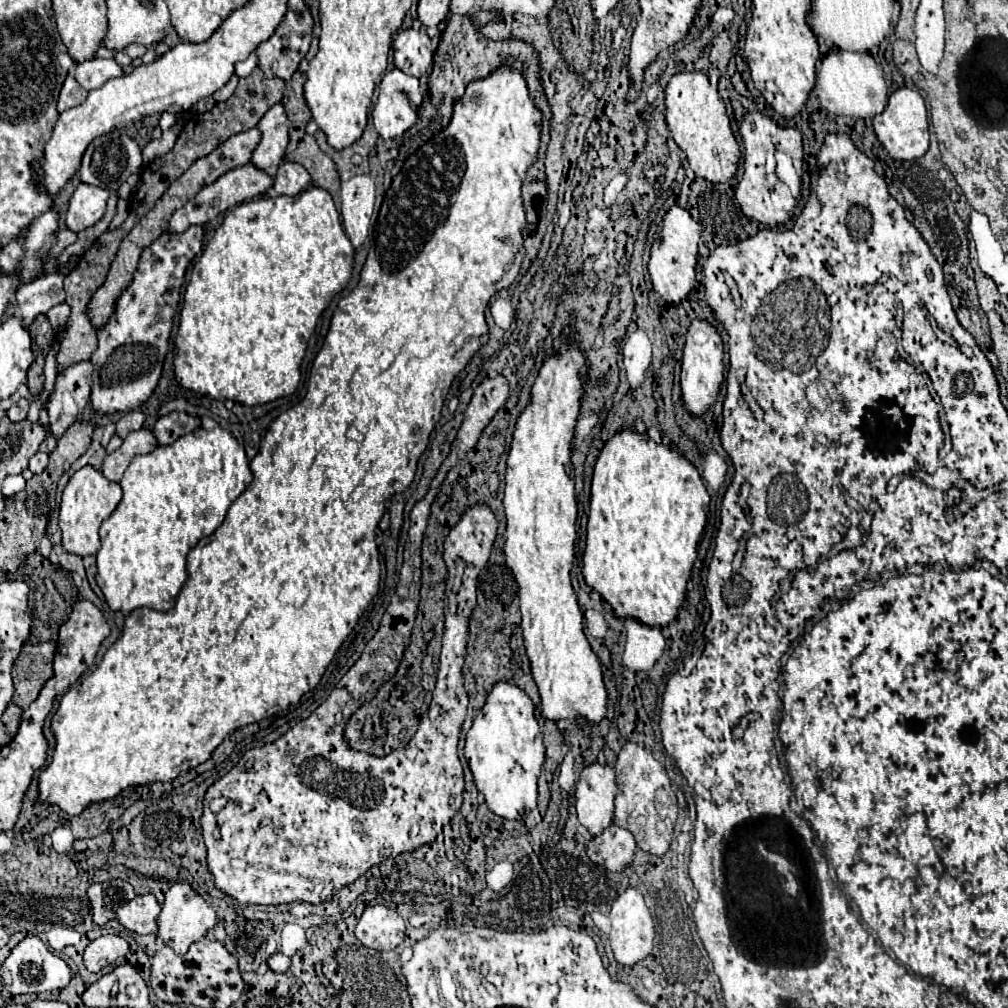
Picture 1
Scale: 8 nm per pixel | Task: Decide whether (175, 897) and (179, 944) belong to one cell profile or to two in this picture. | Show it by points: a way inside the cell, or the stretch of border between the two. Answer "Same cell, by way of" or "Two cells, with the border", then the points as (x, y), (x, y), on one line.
Same cell, by way of (178, 921)

